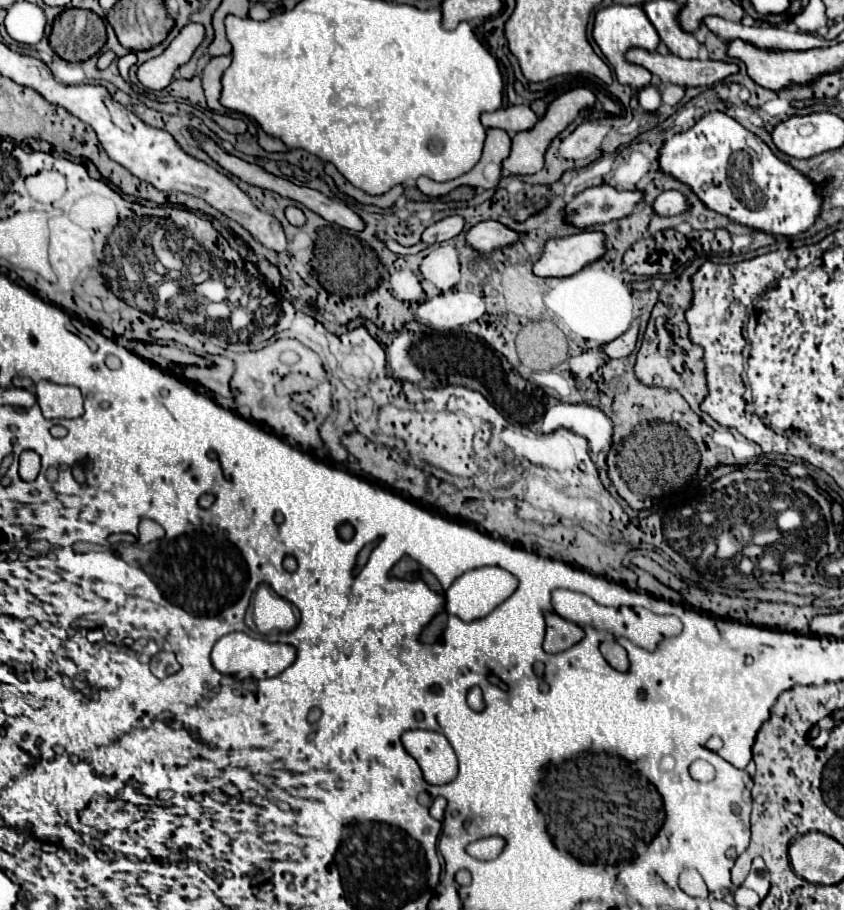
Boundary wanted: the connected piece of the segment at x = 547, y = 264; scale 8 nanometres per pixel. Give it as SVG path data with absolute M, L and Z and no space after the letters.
M580 231L570 237L550 239L544 255L534 263L534 273L538 277L566 277L604 253L604 235L598 231Z

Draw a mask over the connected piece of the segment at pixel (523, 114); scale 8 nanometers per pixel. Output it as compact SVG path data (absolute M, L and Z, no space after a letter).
M510 105L492 113L482 113L480 117L484 127L496 127L496 129L504 129L504 131L526 131L530 127L534 127L534 123L538 121L538 117L534 115L534 111L528 105Z

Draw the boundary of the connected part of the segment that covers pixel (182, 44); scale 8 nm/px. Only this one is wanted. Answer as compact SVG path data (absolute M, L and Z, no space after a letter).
M188 23L180 29L178 37L168 45L168 49L158 55L148 59L146 63L142 63L138 67L138 79L144 87L160 91L166 89L172 81L174 71L188 63L188 59L192 57L192 53L196 51L196 47L202 43L204 39L204 27L198 23Z

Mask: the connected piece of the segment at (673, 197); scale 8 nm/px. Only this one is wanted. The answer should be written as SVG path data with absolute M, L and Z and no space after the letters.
M664 191L660 193L654 203L652 203L652 209L656 215L660 217L666 217L666 215L678 215L678 213L684 213L688 209L686 205L686 199L682 193L678 191Z

